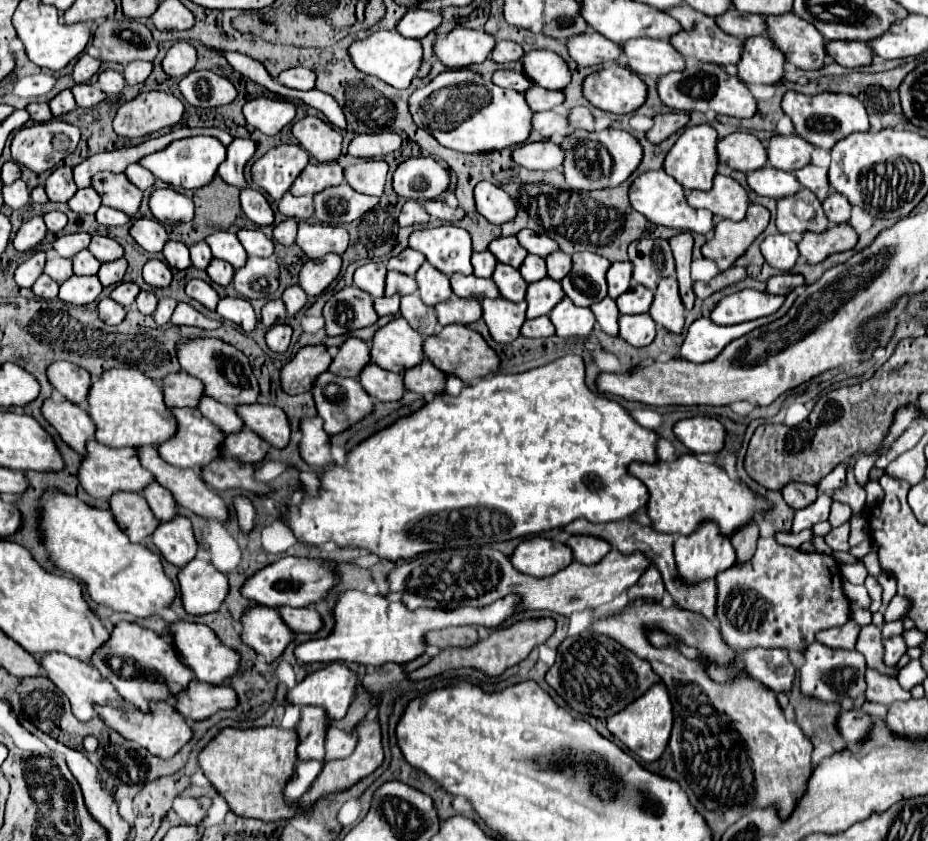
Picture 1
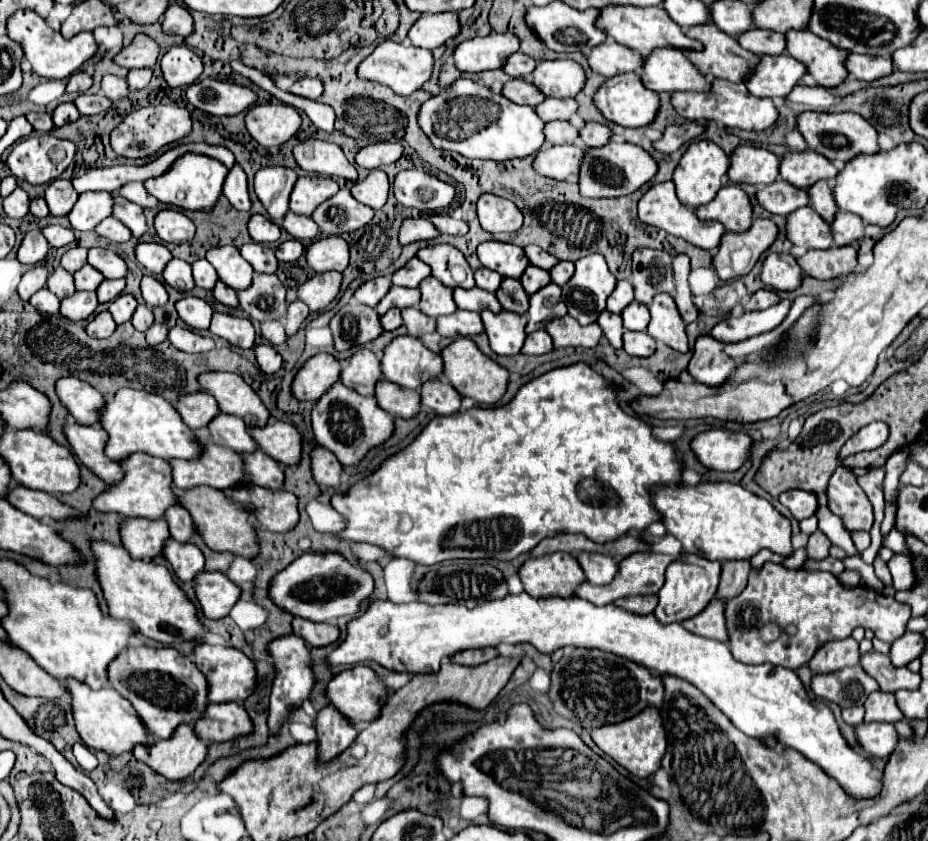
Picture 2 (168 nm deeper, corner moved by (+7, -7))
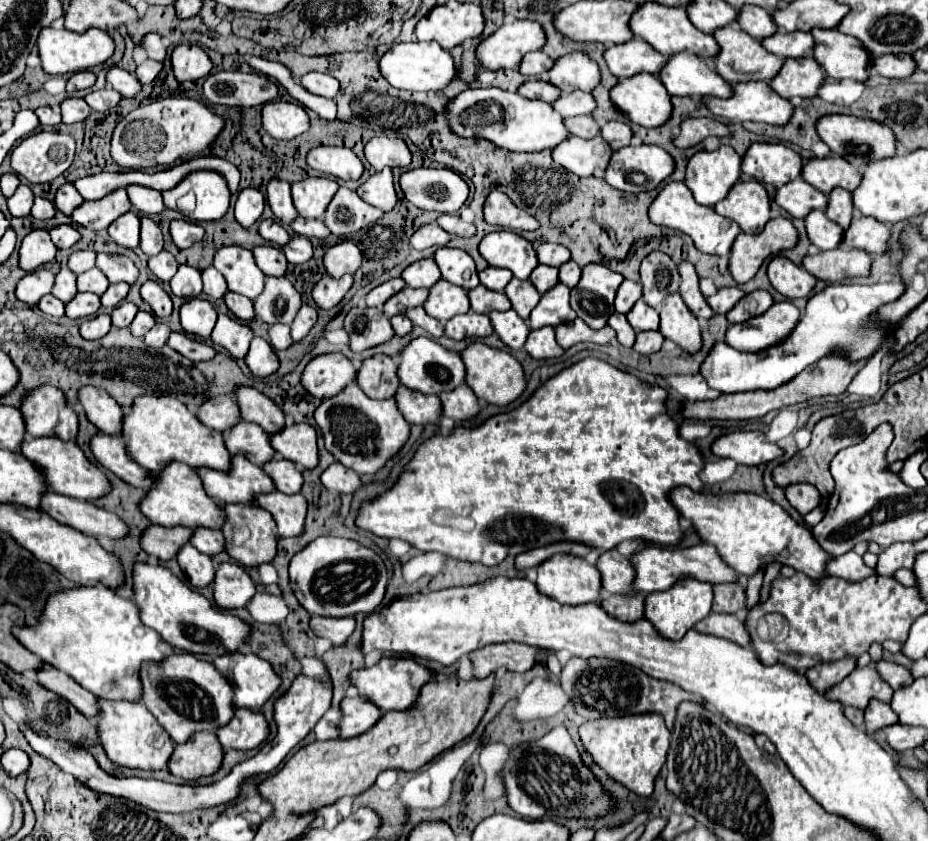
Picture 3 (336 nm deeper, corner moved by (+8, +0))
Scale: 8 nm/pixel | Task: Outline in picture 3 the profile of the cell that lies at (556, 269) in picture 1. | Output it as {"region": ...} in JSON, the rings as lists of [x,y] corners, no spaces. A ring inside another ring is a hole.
{"region":[[[567,261],[565,265],[559,267],[559,281],[565,283],[567,287],[575,287],[581,277],[581,267],[575,261]]]}

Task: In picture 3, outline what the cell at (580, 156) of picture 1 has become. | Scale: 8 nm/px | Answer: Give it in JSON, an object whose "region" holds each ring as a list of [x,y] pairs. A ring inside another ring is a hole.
{"region":[[[627,145],[627,149],[617,149],[613,151],[613,157],[605,169],[603,179],[619,189],[619,191],[627,191],[627,193],[643,193],[643,191],[651,191],[655,189],[663,179],[667,179],[675,169],[675,163],[671,159],[671,155],[657,147],[657,145]]]}

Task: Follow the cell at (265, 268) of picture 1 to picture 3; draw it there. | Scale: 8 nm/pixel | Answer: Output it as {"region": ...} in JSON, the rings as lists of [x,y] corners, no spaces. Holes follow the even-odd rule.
{"region":[[[267,277],[261,297],[253,301],[255,315],[265,323],[291,323],[301,307],[301,295],[285,277]]]}

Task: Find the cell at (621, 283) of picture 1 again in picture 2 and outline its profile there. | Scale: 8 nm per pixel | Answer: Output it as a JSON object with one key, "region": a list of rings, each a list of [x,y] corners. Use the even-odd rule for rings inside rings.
{"region":[[[620,280],[616,284],[616,290],[610,294],[610,300],[608,300],[608,310],[614,312],[614,314],[622,314],[622,310],[634,302],[634,288],[628,280]]]}

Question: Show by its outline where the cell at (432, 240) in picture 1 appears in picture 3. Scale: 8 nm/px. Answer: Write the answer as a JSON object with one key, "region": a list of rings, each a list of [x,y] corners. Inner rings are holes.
{"region":[[[439,247],[435,251],[435,263],[441,269],[441,277],[453,285],[459,285],[463,289],[473,289],[479,285],[477,279],[477,269],[473,259],[461,251],[461,249],[451,249],[451,247]],[[465,273],[469,273],[469,279],[465,279]]]}

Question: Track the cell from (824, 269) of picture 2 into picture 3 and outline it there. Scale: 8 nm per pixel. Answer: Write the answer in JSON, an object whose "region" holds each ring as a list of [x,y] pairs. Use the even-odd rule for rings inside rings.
{"region":[[[831,249],[821,251],[817,255],[807,255],[803,259],[803,267],[819,279],[825,281],[841,281],[855,275],[867,275],[871,265],[871,255],[861,249]]]}

